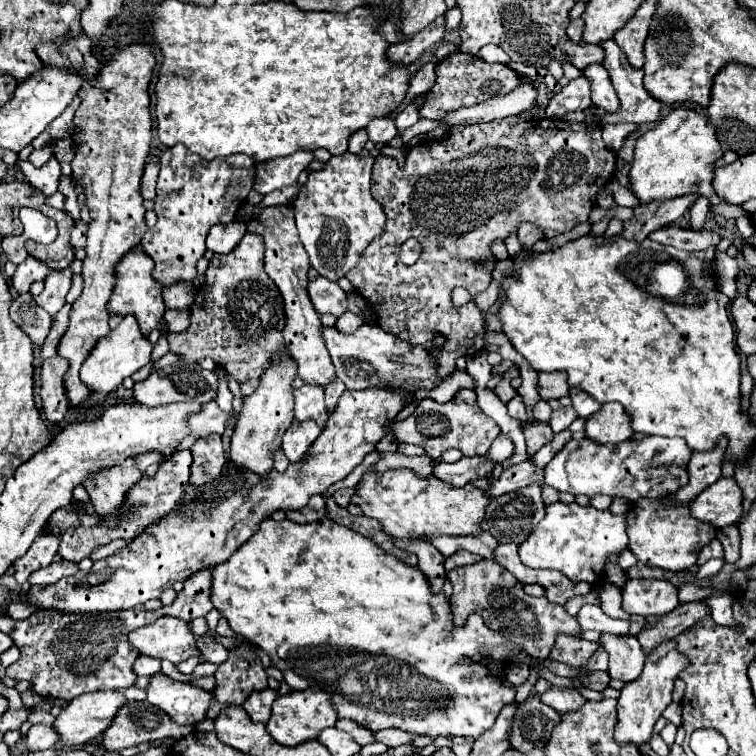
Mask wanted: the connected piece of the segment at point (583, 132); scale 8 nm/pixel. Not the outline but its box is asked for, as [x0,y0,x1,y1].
[347,116,617,376]

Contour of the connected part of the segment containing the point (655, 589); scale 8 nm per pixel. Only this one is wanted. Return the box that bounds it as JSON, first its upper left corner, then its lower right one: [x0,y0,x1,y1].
[623,580,677,616]

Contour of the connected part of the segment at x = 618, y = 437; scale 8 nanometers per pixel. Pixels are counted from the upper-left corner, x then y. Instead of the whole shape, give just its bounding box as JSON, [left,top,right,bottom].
[585,402,633,444]

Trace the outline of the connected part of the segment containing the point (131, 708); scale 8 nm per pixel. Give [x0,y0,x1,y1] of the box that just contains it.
[103,702,191,750]

